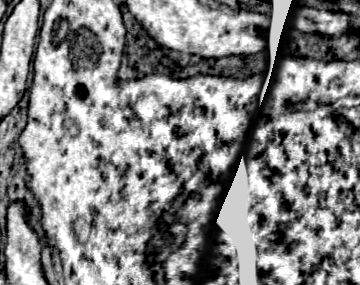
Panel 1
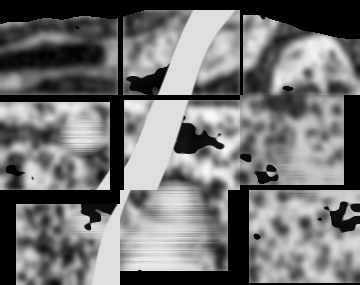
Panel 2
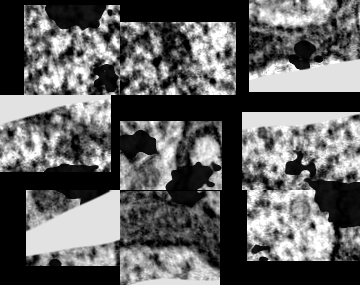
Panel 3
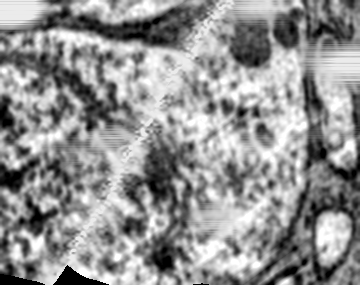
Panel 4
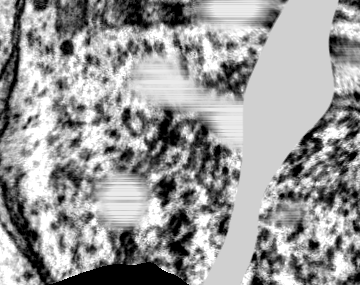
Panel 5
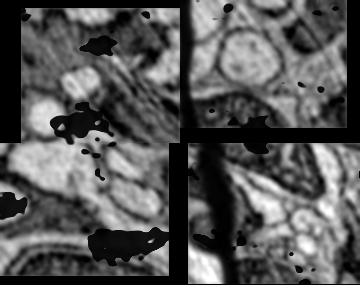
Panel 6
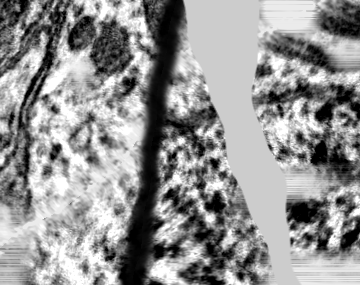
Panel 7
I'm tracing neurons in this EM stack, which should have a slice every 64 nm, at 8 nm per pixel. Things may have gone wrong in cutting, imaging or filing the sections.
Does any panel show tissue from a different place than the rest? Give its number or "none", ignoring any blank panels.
6

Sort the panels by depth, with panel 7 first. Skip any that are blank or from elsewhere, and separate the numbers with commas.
7, 4, 2, 5, 1, 3

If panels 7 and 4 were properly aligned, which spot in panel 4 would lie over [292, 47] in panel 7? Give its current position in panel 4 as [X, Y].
[58, 20]

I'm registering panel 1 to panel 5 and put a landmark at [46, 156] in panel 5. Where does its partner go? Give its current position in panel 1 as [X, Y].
[72, 205]

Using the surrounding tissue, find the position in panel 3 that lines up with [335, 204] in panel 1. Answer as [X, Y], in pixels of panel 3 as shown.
[45, 33]

